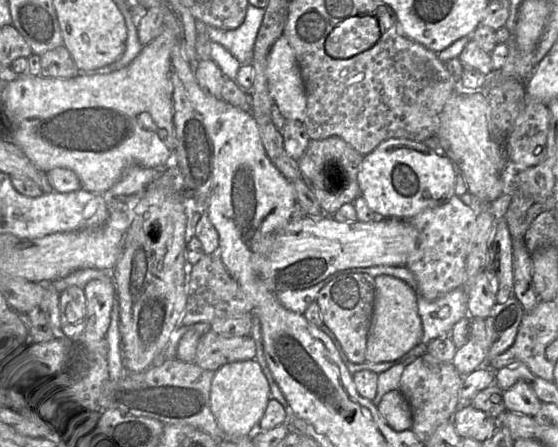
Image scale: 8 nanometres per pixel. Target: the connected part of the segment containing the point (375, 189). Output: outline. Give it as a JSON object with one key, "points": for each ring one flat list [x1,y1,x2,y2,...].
{"points":[[390,138,381,142,372,152,365,155,359,168,357,176,360,187,360,195,363,196,367,202,368,207,379,214,383,218,411,218,424,209,441,206,448,202,450,198,455,195,456,174,451,160,440,152,435,152,423,142,412,141,405,138]]}

